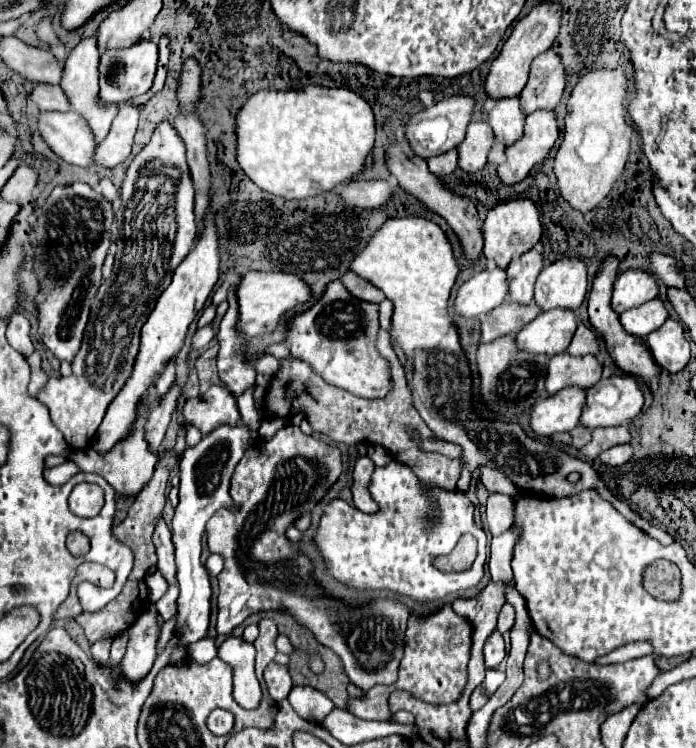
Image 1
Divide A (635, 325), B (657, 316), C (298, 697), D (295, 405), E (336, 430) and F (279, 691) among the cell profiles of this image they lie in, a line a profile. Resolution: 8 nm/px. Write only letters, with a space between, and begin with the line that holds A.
A B
C
D E
F

